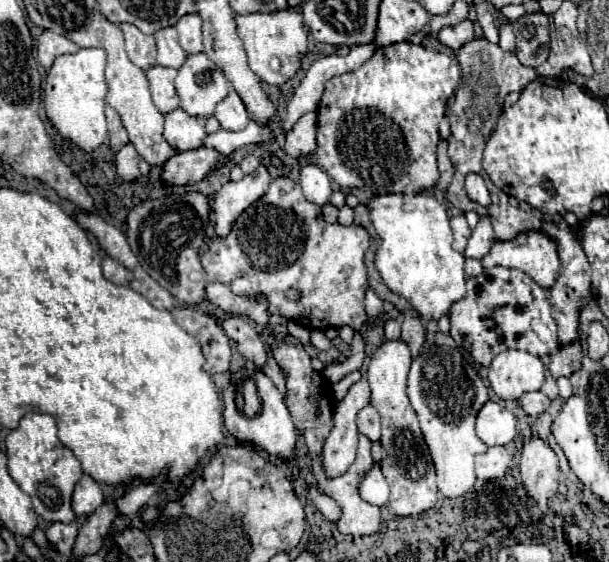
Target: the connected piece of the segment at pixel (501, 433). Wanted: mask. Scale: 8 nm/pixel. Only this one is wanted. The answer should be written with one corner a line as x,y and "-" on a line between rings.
488,400
478,412
476,434
486,446
506,446
516,436
516,416
508,408

